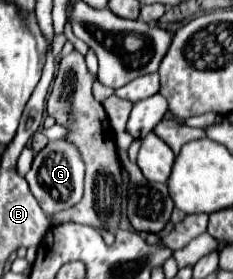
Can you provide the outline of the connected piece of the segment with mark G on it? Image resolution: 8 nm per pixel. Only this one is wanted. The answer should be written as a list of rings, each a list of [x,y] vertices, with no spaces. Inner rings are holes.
[[[49,141],[47,147],[43,147],[39,153],[35,153],[35,159],[33,159],[31,169],[25,175],[25,179],[29,183],[29,191],[39,201],[43,211],[47,215],[55,215],[81,201],[83,175],[85,175],[85,163],[81,159],[79,149],[71,141]]]

